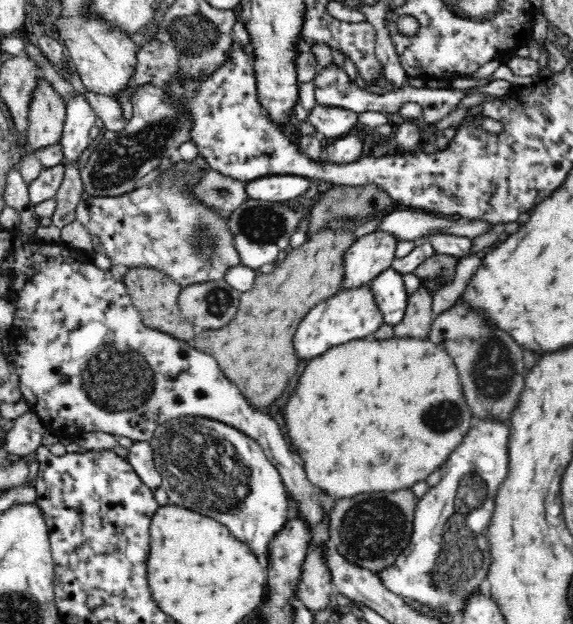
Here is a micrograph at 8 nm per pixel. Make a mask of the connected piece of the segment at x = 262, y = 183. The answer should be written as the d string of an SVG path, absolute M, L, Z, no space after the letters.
M272 175L259 177L247 183L245 191L249 199L262 202L282 202L304 194L310 183L304 176Z

